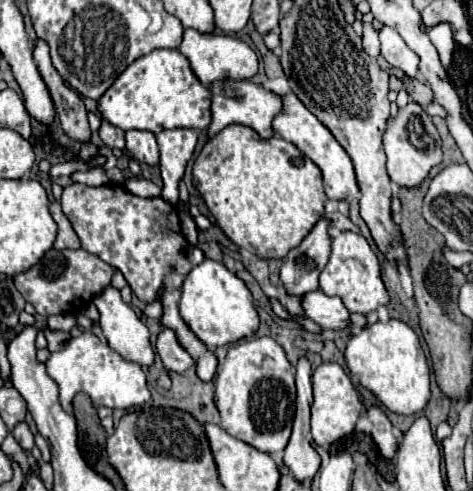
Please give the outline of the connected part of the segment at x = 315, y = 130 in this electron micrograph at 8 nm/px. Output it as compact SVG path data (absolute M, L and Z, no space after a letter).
M280 94L280 98L282 98L282 110L272 120L272 130L284 140L292 142L300 152L304 152L322 170L324 190L328 198L344 200L346 196L358 196L360 190L356 184L352 160L346 154L346 150L338 144L338 140L332 136L332 132L298 100L296 94Z

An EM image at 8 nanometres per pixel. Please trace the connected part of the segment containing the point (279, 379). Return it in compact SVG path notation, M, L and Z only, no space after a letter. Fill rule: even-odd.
M270 336L246 338L232 344L216 372L216 422L234 438L275 457L278 465L283 463L296 410L294 372L296 368L288 362L282 346Z

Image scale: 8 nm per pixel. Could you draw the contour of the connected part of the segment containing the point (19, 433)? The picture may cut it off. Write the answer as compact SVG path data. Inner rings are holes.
M20 422L14 428L14 438L16 438L16 442L20 444L22 450L28 450L30 452L34 448L34 436L32 436L32 432L30 432L30 428L28 428L26 422Z

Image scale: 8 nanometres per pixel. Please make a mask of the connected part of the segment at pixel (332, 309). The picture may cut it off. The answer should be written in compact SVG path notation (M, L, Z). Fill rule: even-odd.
M316 290L304 296L302 304L306 316L324 330L348 330L352 326L350 312L338 296L326 296L324 292Z

